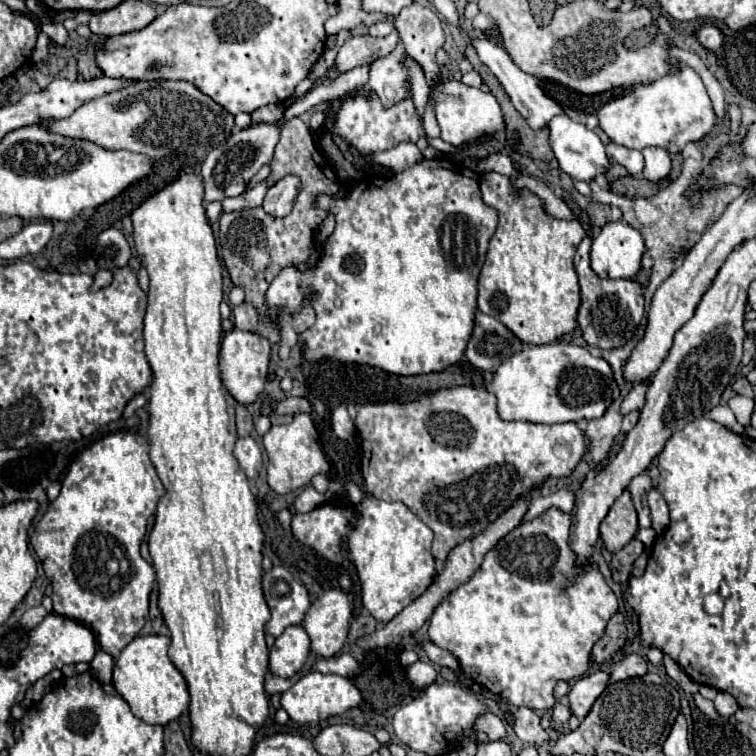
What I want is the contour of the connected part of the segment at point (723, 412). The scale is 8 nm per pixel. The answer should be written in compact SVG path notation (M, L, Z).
M718 405L718 407L714 407L714 409L708 413L708 417L714 419L714 421L718 421L718 423L722 423L724 427L728 427L730 431L734 431L734 433L738 433L738 435L744 433L744 427L736 421L734 413L732 413L726 405Z

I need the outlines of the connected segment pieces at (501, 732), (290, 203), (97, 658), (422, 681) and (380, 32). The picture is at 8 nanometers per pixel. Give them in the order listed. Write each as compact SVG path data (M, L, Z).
M486 715L486 717L478 719L474 727L476 727L476 729L480 729L480 731L486 731L490 739L496 739L496 741L498 741L498 739L506 739L504 723L502 723L496 715Z
M288 175L288 177L280 179L266 193L266 199L264 199L264 205L262 205L264 211L268 215L278 217L278 219L286 217L294 207L294 199L298 197L298 187L302 187L302 183L298 183L296 175Z
M98 651L90 661L90 673L102 683L112 681L112 667L114 667L114 659L104 651Z
M422 661L406 667L406 675L414 687L428 687L430 683L436 681L436 671L432 669L432 665L422 663Z
M386 17L386 19L382 19L382 21L378 21L378 23L374 23L374 25L370 27L370 35L372 35L372 37L386 37L386 35L390 35L394 29L396 29L396 27L394 27L394 17Z

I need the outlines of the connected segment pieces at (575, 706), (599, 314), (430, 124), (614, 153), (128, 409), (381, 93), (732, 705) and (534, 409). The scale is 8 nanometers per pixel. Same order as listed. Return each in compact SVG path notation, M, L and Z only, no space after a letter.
M596 671L572 685L568 699L570 699L570 709L578 719L584 719L590 713L590 707L594 705L598 695L602 695L602 691L606 689L608 679L610 679L608 673Z
M582 223L582 227L586 231L586 237L582 239L576 251L576 257L574 257L574 267L580 279L580 291L582 291L578 325L588 345L600 347L600 349L614 349L614 347L624 345L634 335L636 327L640 325L642 315L644 315L644 297L640 295L638 283L624 281L624 279L602 279L592 271L590 267L590 245L592 245L590 225Z
M432 103L426 105L426 113L424 113L424 131L426 131L426 135L430 135L430 137L438 137L438 135L440 135L440 129L438 129L438 125L436 125L436 119L434 119Z
M614 143L606 145L606 151L608 151L608 155L610 155L616 163L620 163L622 167L626 167L630 175L640 175L640 173L642 173L644 159L642 159L642 153L640 153L640 151L636 151L636 149L626 149L626 147L614 145Z
M140 393L140 395L132 397L132 399L128 401L128 405L124 407L124 417L128 419L130 415L134 415L136 409L140 409L140 407L144 407L144 405L146 405L146 393Z
M398 43L398 47L390 55L380 57L370 65L370 77L366 87L370 93L378 95L380 103L386 109L410 97L410 71L404 63L402 43Z
M718 691L716 699L714 699L714 707L716 707L716 711L718 711L720 715L730 717L730 715L736 713L738 703L736 703L736 699L734 699L730 693L722 693L722 691Z
M572 343L524 345L518 355L512 355L494 369L490 385L500 419L530 423L564 423L600 417L616 397L616 391L618 385L610 365L602 357L592 357L588 349Z

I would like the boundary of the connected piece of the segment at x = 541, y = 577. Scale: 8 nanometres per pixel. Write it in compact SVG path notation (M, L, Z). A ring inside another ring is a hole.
M550 507L550 511L544 511L542 515L534 517L530 523L522 523L518 525L516 529L512 529L506 537L502 537L494 549L490 549L482 561L482 567L472 575L472 579L464 585L460 585L456 591L452 591L438 607L436 611L432 613L430 617L430 627L428 627L428 639L454 653L464 675L470 677L472 681L476 681L478 685L482 685L486 691L494 693L494 695L500 695L504 697L510 705L524 705L524 707L530 707L530 709L540 709L540 711L548 711L556 705L556 697L554 697L554 687L558 681L570 681L570 679L580 679L582 675L586 675L588 667L590 667L590 649L592 645L602 637L604 629L606 629L606 623L608 619L618 611L618 599L616 595L612 593L612 589L606 585L600 569L596 563L592 561L586 561L582 565L576 565L576 555L574 551L570 549L568 545L568 537L570 537L570 527L572 527L572 515L570 513L564 513L564 511L558 511L556 507Z

